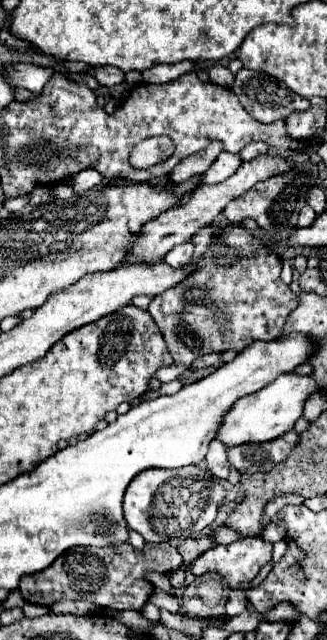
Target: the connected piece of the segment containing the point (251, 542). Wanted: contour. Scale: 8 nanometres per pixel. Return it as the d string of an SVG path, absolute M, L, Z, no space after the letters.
M244 537L230 545L208 549L190 565L190 573L198 577L206 571L214 571L224 577L228 587L236 589L242 581L252 581L270 557L272 543L266 543L260 537Z

